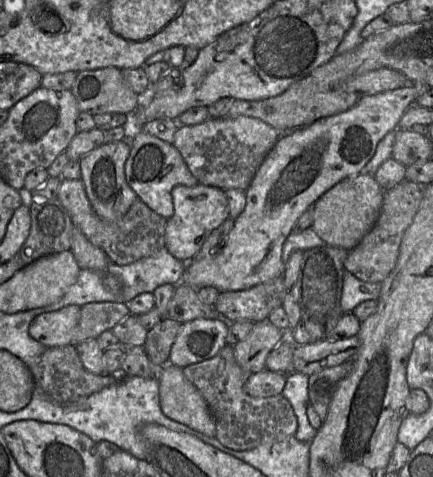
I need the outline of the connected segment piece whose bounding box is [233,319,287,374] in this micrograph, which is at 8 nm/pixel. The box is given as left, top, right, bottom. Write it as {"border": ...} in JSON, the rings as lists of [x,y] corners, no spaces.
{"border":[[[268,319],[256,322],[248,336],[233,346],[236,362],[252,374],[266,370],[267,356],[286,337],[287,331],[277,328]]]}

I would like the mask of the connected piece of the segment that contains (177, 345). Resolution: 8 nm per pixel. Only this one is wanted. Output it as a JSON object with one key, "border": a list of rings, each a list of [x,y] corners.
{"border":[[[194,319],[182,324],[174,341],[168,364],[185,368],[215,357],[227,344],[229,322]]]}

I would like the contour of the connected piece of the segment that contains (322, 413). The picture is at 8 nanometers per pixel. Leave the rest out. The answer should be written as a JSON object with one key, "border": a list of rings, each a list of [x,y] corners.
{"border":[[[351,359],[337,366],[324,368],[309,376],[309,403],[314,407],[322,421],[328,415],[330,402],[337,385],[351,373],[352,369],[353,360]]]}

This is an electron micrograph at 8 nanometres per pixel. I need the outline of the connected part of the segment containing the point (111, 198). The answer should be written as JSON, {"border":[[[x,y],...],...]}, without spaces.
{"border":[[[125,140],[104,143],[79,160],[81,181],[96,214],[102,219],[116,221],[128,212],[138,198],[125,178],[125,163],[131,146]]]}

